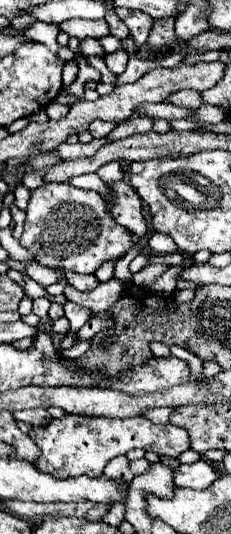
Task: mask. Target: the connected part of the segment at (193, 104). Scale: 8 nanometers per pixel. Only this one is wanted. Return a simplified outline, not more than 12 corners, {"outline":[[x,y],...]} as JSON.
{"outline":[[179,90],[169,102],[185,108],[203,104],[201,92]]}

